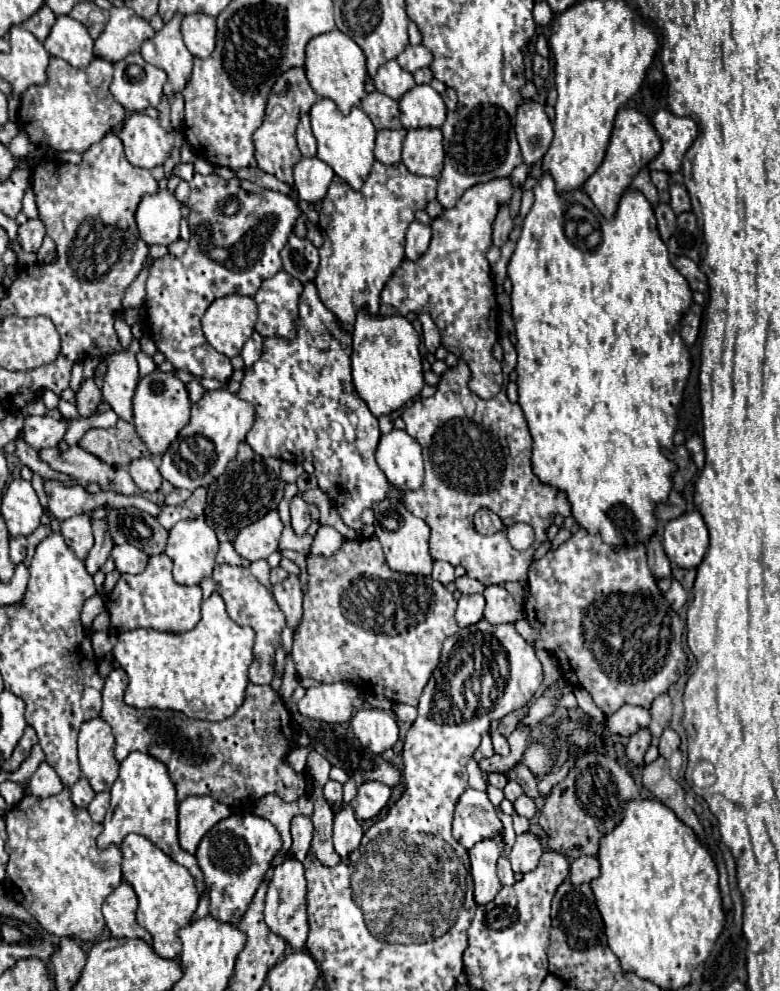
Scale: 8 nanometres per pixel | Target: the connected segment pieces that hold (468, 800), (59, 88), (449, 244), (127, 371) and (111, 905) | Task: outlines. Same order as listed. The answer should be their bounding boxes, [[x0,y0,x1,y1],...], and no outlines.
[[453,788,503,848],[17,58,125,152],[381,178,515,398],[103,338,141,422],[103,882,151,944]]

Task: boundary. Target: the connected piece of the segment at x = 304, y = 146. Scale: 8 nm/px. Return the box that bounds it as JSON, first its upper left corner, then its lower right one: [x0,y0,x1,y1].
[297,116,317,156]

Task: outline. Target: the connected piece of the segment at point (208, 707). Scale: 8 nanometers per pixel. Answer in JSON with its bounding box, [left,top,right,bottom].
[113,592,255,722]

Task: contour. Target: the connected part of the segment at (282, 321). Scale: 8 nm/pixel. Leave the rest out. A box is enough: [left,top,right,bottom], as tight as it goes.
[255,272,303,340]

